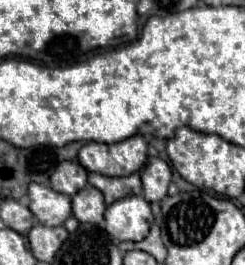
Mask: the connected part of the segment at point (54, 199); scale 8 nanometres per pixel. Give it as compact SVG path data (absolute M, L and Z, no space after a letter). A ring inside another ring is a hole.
M29 184L29 210L45 226L63 226L71 216L71 198L43 184Z

